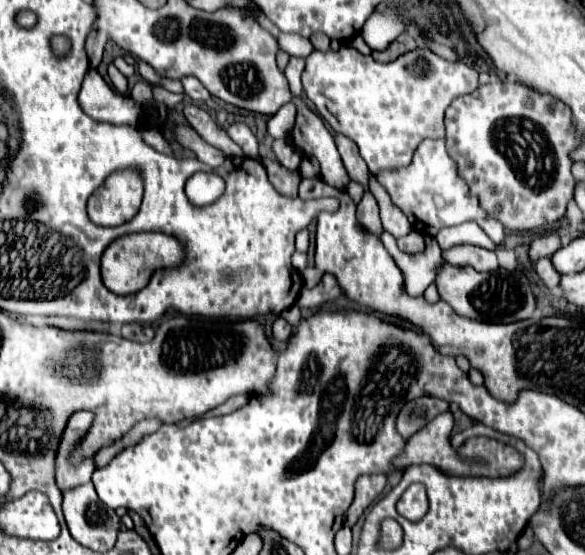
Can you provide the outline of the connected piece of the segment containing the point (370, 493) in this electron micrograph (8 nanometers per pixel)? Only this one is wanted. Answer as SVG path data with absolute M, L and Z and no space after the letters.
M362 475L356 481L356 497L345 515L345 525L352 528L358 517L364 513L364 509L384 491L384 487L386 487L384 475Z

